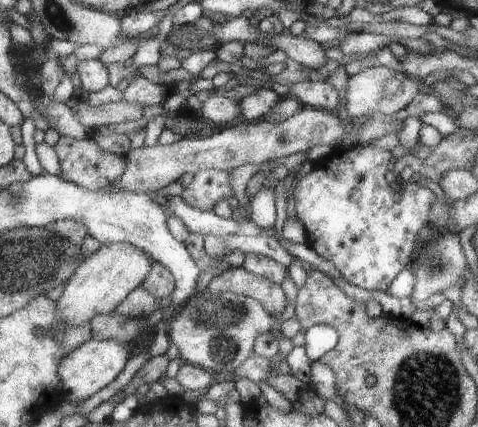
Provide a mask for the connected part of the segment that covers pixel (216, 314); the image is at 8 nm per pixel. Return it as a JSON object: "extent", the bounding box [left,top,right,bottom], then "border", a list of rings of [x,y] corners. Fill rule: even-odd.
{"extent":[167,288,274,373],"border":[[[205,288],[188,296],[181,306],[167,321],[167,339],[177,347],[182,361],[211,373],[235,370],[251,355],[254,339],[270,331],[274,320],[258,301],[234,292],[210,293]]]}

